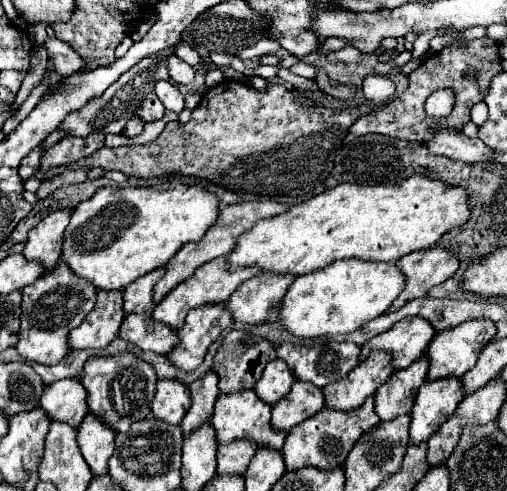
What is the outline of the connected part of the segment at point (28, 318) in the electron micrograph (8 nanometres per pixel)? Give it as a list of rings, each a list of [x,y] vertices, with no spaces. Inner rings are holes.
[[[59,263],[49,275],[43,275],[41,279],[23,287],[21,293],[23,301],[17,351],[23,355],[23,359],[37,361],[41,365],[57,365],[69,353],[69,331],[85,319],[89,309],[93,309],[97,291],[85,279],[75,277],[65,263]]]

